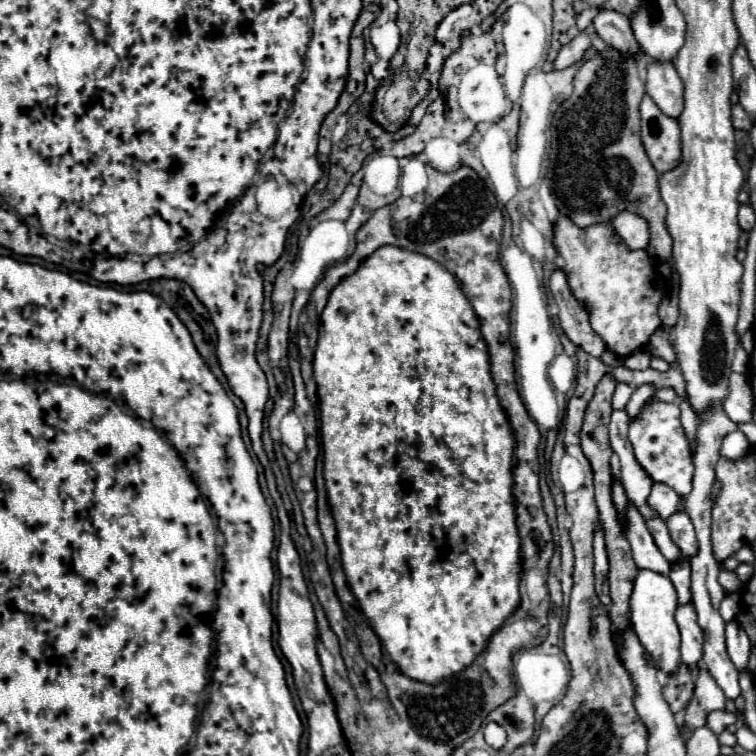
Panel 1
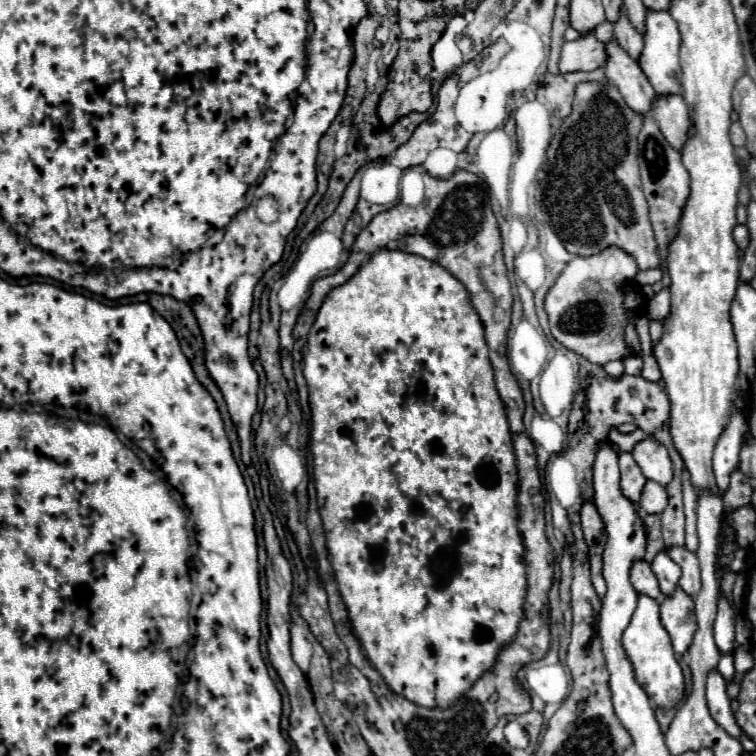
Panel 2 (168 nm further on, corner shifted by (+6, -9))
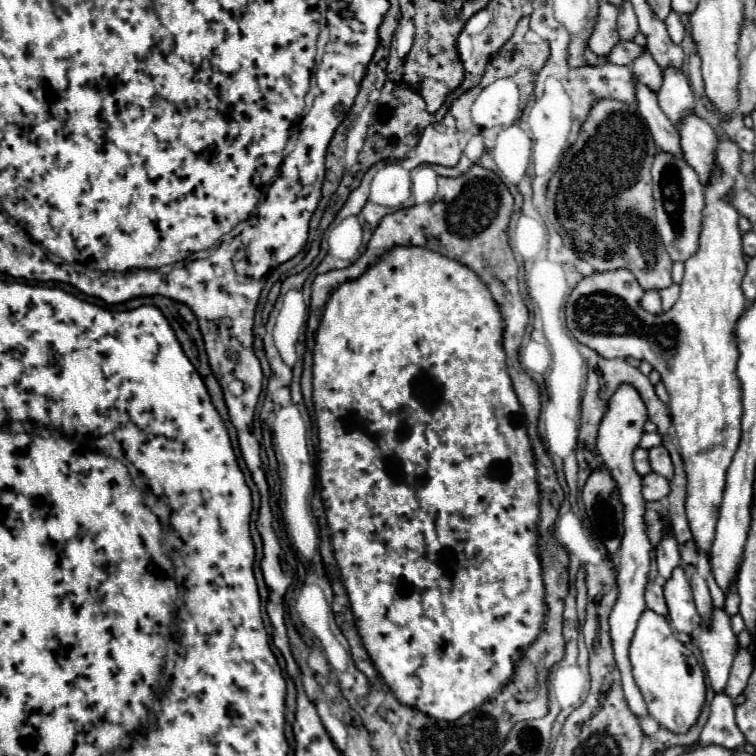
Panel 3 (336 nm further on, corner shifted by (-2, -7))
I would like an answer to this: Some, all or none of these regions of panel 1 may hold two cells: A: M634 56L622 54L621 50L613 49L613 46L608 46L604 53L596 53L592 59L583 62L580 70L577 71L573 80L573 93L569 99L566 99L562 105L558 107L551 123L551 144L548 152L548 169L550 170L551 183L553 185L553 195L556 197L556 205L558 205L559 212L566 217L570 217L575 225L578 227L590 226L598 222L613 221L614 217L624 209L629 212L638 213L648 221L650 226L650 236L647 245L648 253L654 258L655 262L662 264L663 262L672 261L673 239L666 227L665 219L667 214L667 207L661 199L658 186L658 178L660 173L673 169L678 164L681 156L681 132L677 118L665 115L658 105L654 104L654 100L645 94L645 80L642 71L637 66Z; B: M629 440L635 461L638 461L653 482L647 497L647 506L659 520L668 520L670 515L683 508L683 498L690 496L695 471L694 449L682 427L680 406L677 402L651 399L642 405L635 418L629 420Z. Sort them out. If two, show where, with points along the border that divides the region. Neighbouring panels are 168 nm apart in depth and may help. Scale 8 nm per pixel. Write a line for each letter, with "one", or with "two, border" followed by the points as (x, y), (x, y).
A: two, border (645, 94), (638, 108), (640, 115), (640, 138), (651, 164), (659, 173)
B: two, border (653, 484), (667, 484), (682, 498)

